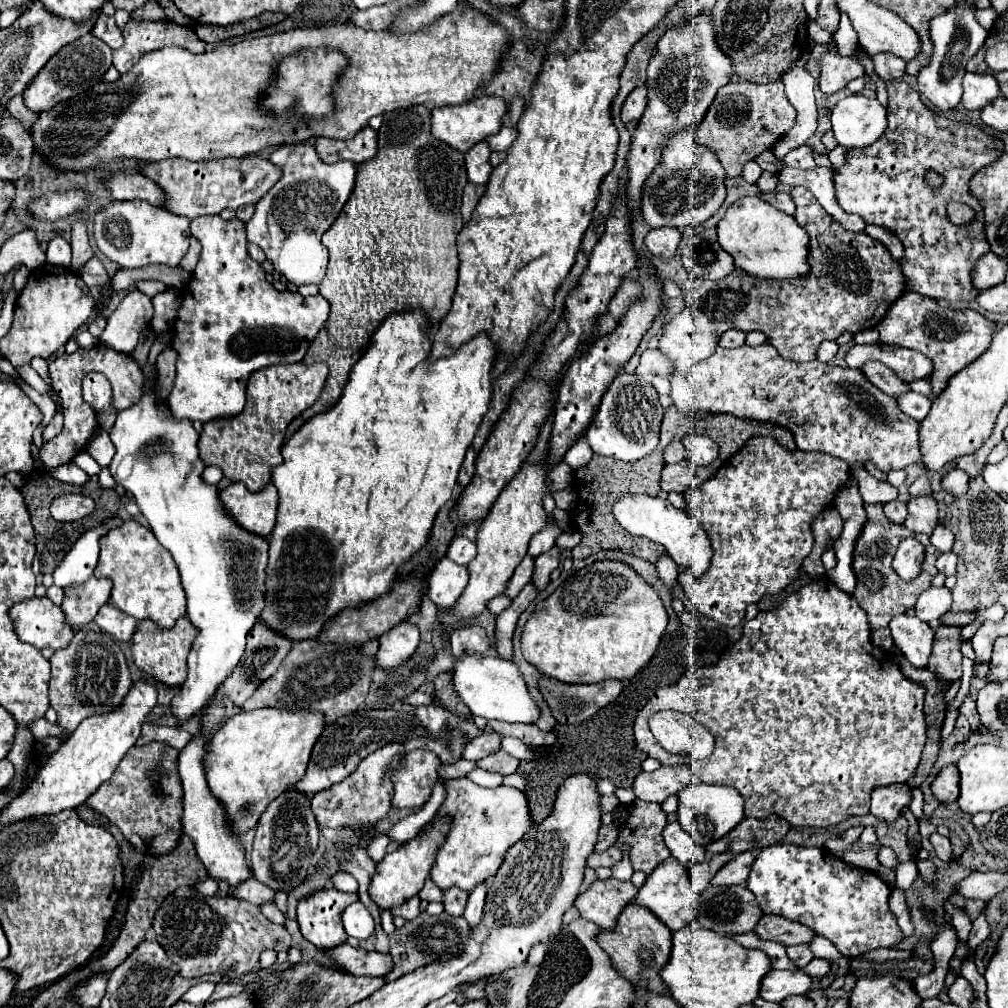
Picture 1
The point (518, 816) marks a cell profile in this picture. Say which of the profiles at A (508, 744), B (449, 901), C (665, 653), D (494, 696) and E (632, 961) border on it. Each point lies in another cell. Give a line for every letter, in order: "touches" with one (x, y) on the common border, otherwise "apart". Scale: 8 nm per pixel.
A: apart
B: touches (456, 887)
C: touches (527, 807)
D: apart
E: apart

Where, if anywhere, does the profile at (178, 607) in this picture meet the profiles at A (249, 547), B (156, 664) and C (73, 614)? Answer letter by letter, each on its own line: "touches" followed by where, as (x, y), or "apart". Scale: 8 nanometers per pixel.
A: touches (175, 564)
B: touches (159, 625)
C: touches (111, 583)

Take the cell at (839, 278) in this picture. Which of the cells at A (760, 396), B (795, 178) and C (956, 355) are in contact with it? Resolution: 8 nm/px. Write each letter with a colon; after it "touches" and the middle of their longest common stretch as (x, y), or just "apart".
A: touches (785, 357)
B: touches (826, 210)
C: touches (890, 308)

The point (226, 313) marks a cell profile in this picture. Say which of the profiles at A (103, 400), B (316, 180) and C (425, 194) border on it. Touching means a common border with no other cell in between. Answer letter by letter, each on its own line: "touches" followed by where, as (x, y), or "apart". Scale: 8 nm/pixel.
A: apart
B: touches (245, 233)
C: touches (323, 325)

